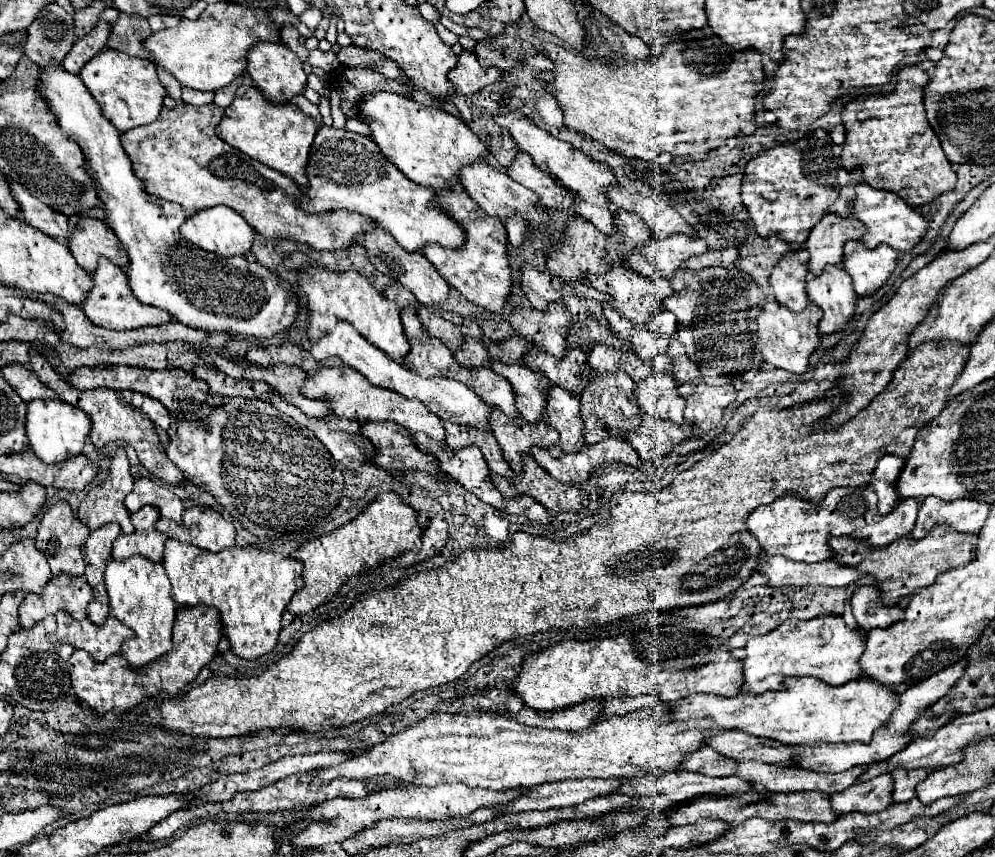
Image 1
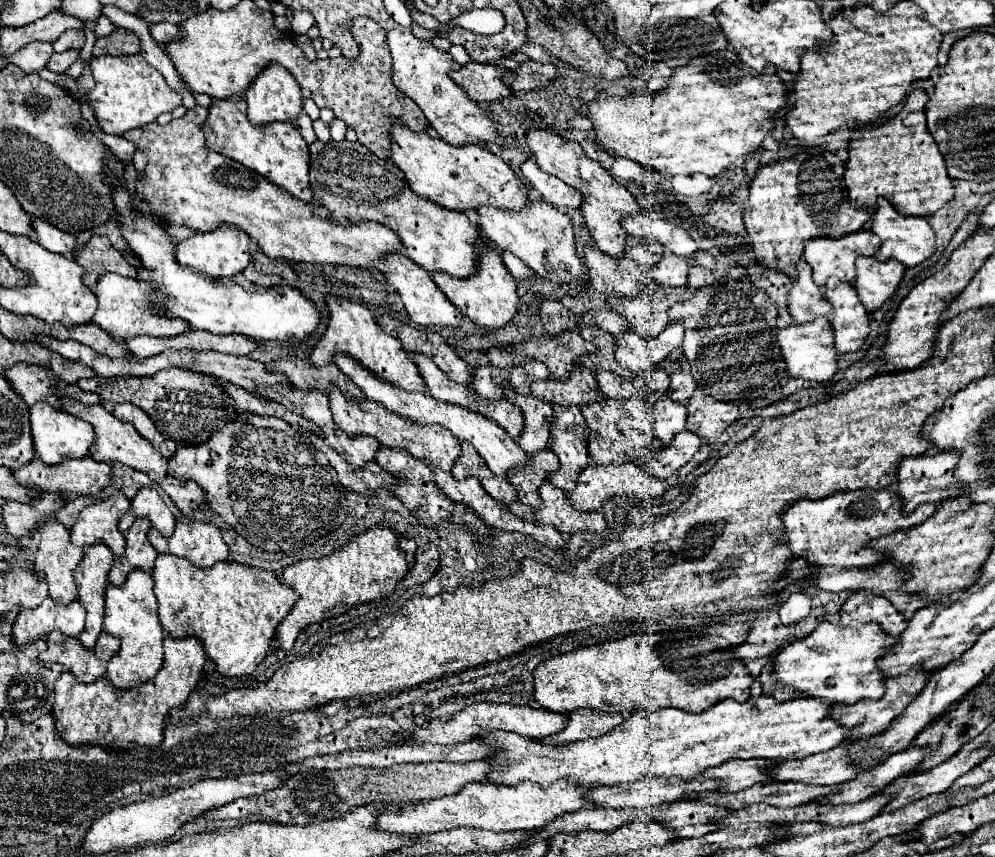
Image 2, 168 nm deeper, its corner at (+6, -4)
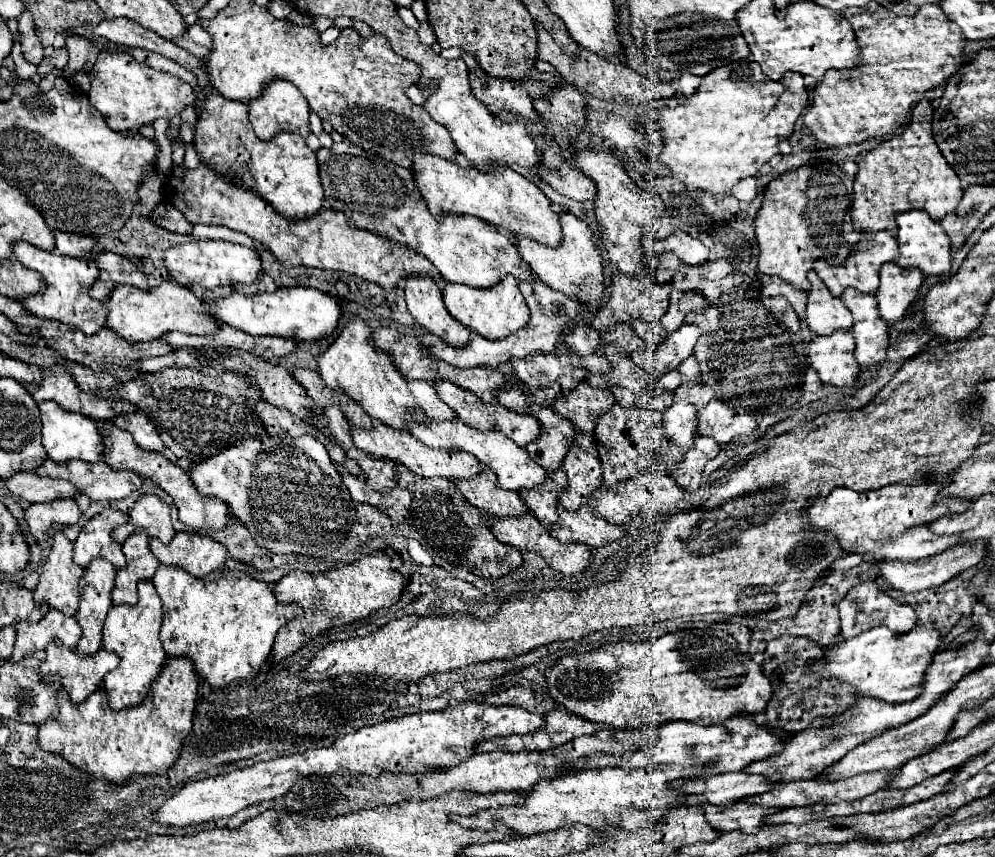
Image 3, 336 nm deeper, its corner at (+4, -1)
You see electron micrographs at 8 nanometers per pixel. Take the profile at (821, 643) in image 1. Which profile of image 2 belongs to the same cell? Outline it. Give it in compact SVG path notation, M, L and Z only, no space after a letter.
M831 622L817 624L815 632L801 638L773 656L773 676L813 698L855 704L859 700L879 700L885 694L885 676L877 660L883 658L899 638L887 636L877 622L863 622L853 626L835 626Z

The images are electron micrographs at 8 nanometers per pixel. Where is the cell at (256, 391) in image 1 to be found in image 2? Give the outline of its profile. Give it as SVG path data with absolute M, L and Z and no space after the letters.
M225 383L225 391L229 392L235 400L235 407L239 408L241 412L251 412L251 414L259 414L259 416L275 416L275 418L283 418L285 422L289 422L291 426L303 426L305 432L313 432L317 434L317 426L313 426L309 420L301 418L299 414L293 414L293 412L287 412L285 406L273 402L273 400L265 400L265 398L259 398L247 390L241 390L237 386L233 386L231 383Z

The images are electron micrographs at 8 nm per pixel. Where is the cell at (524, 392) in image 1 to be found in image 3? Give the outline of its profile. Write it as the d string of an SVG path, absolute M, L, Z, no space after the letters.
M535 405L535 417L541 423L543 431L539 439L531 441L525 449L531 459L537 461L545 471L555 471L561 465L573 439L573 423L557 415L553 409L541 405Z

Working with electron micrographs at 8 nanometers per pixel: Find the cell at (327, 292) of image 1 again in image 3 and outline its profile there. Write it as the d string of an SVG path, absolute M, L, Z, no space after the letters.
M349 319L341 335L329 345L329 349L319 357L319 375L323 377L325 385L335 391L349 393L371 419L385 423L393 429L405 429L407 423L403 413L407 409L421 411L423 417L431 419L455 419L455 411L451 411L435 393L431 383L411 381L407 383L399 371L395 371L395 363L391 363L391 355L379 351L375 343L371 343L373 329L363 319Z

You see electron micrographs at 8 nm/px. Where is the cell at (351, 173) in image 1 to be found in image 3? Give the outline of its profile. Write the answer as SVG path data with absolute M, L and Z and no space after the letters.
M349 141L333 143L329 149L321 147L317 151L317 161L321 185L325 189L323 207L345 211L351 225L355 223L355 227L375 231L425 255L445 281L471 287L491 287L509 273L515 279L533 277L531 267L519 257L511 239L497 227L469 215L433 217L431 211L427 211L409 169L367 153Z

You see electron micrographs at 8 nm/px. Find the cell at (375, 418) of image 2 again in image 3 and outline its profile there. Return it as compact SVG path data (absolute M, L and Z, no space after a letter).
M375 423L371 429L355 427L351 425L351 437L355 439L355 447L359 447L365 453L371 453L375 457L387 457L397 463L403 463L407 469L411 469L417 475L423 477L447 477L447 479L469 479L481 471L479 461L473 455L467 455L467 451L435 451L415 439L409 431L395 431L383 423Z

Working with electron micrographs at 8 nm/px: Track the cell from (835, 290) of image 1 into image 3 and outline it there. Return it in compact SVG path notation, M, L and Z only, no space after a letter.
M847 287L841 301L853 315L851 333L855 337L855 359L859 365L869 367L885 361L885 351L889 345L889 327L879 317L875 307L875 297Z

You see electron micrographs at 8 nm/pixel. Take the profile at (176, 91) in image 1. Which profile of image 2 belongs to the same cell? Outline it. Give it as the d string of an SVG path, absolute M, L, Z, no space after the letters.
M115 30L107 38L99 38L93 48L93 56L99 54L113 54L113 56L123 56L123 54L139 54L139 40L133 32L129 30Z

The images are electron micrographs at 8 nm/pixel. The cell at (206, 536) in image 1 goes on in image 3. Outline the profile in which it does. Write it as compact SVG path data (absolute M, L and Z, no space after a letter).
M177 531L169 545L159 539L149 539L153 555L165 565L179 565L195 577L205 577L211 571L223 569L227 559L225 545L207 535Z

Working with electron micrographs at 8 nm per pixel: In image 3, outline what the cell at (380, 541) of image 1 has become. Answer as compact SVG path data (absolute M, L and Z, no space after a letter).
M385 551L363 555L355 563L347 563L339 569L329 569L323 573L305 573L297 569L289 571L281 581L273 585L273 591L279 603L299 603L303 607L303 615L295 617L291 623L279 629L273 643L273 663L279 663L283 657L299 651L309 643L309 639L317 637L325 629L347 625L369 617L379 609L391 607L399 601L405 585L405 577L391 567L391 557Z

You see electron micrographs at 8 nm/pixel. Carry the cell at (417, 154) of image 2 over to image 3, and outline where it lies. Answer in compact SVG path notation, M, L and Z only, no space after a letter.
M419 153L413 159L411 171L417 189L433 215L473 215L491 225L499 225L509 233L521 233L545 245L557 245L561 241L561 227L557 213L551 209L551 201L535 183L513 169L497 165L489 171L481 171L475 167L461 167L457 161L449 161L439 155Z

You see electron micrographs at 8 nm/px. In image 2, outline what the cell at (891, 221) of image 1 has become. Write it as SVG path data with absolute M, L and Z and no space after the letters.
M885 198L877 200L877 210L871 214L871 222L873 222L871 232L877 234L883 240L881 250L877 250L877 258L881 262L897 260L903 266L913 268L913 266L919 266L921 262L925 262L927 258L931 258L935 254L935 250L937 250L937 246L935 246L935 232L929 226L927 218L901 216L901 214L897 214L897 210L893 210L893 206L889 206L889 202L885 202Z

